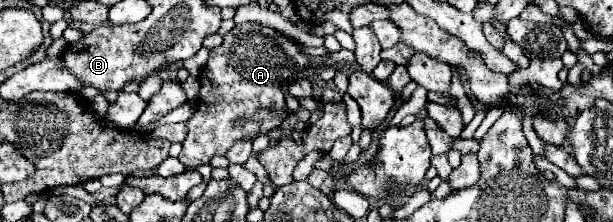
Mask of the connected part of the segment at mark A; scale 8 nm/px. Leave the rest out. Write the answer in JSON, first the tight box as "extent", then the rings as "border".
{"extent":[178,24,310,170],"border":[[[236,24],[224,36],[222,46],[210,50],[208,64],[200,74],[198,108],[186,122],[188,134],[182,142],[178,160],[186,166],[186,170],[196,170],[200,164],[210,164],[214,156],[224,156],[236,142],[258,136],[262,126],[260,120],[248,122],[242,128],[232,128],[232,120],[238,116],[252,116],[264,108],[276,114],[288,112],[286,92],[290,88],[290,80],[308,68],[310,60],[300,42],[266,24]]]}

